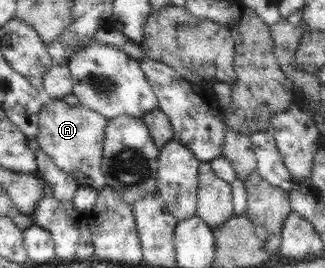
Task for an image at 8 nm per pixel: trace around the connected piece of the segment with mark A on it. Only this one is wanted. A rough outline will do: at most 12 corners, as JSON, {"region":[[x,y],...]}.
{"region":[[46,98],[36,142],[78,185],[106,186],[107,119]]}

